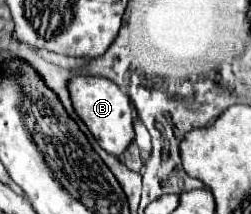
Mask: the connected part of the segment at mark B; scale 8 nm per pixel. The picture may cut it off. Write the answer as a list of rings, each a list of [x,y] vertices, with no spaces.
[[[76,75],[68,81],[68,93],[74,105],[74,111],[84,121],[88,131],[100,143],[104,151],[110,155],[120,157],[130,141],[134,141],[134,127],[132,127],[132,101],[130,97],[116,87],[110,79],[98,75]]]

